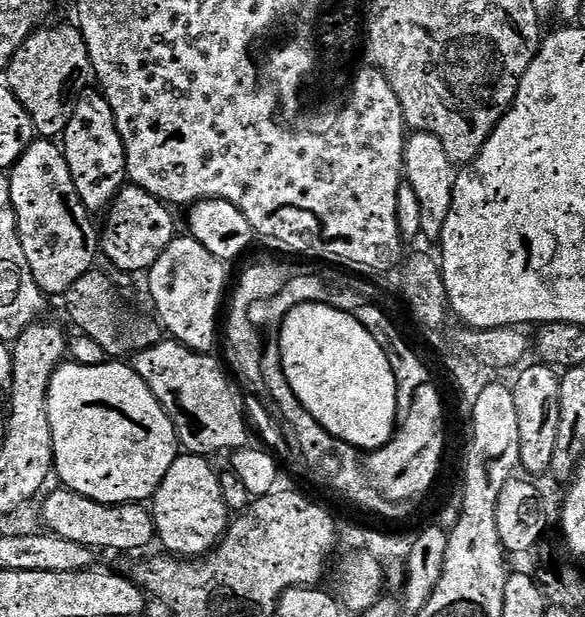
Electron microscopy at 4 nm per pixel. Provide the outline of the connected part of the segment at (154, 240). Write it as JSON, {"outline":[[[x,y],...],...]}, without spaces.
{"outline":[[[126,184],[111,203],[106,218],[106,231],[100,234],[100,250],[118,270],[127,270],[134,274],[137,270],[149,271],[152,264],[168,248],[176,236],[171,207],[160,199],[133,184]]]}

